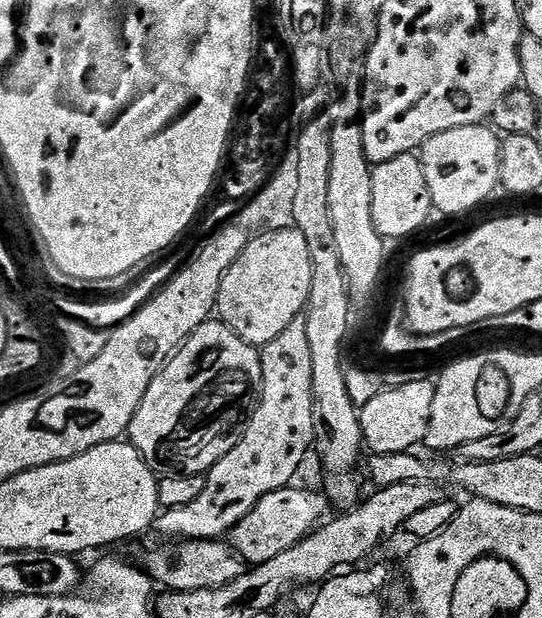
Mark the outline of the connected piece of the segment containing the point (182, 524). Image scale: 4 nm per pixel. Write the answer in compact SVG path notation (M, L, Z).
M298 319L292 321L291 324L287 327L287 331L283 331L283 335L275 335L275 339L271 339L271 343L267 343L266 345L260 346L259 349L261 355L261 366L263 367L263 379L261 380L261 400L258 401L257 406L254 407L253 413L249 417L249 422L245 424L243 427L243 432L241 433L241 438L239 439L239 443L235 443L235 447L231 447L231 451L227 451L227 455L223 455L223 459L219 459L219 463L215 463L215 467L211 467L208 473L204 474L205 479L205 486L203 487L203 495L199 495L199 499L195 499L195 503L187 503L187 507L179 507L178 509L166 509L164 512L158 516L155 522L155 529L156 532L161 532L160 535L162 538L165 539L184 539L186 541L215 541L218 539L225 539L230 536L233 532L233 528L244 519L244 517L251 512L251 510L255 507L255 503L259 503L259 499L263 499L263 495L271 495L271 491L279 491L280 489L286 488L290 484L289 481L292 479L293 476L296 475L297 472L301 469L301 464L305 461L305 456L308 453L311 453L311 450L314 448L315 445L315 438L313 436L313 420L311 419L311 411L313 410L313 396L311 395L311 343L307 340L307 327L305 326L304 320Z

